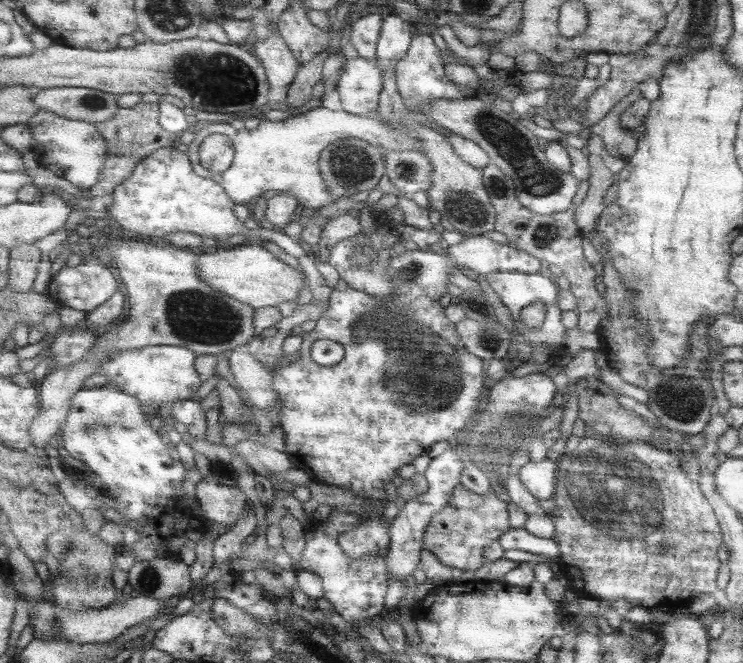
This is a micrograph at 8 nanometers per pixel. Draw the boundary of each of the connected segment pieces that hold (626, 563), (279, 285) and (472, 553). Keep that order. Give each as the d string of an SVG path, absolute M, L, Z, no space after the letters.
M589 434L587 440L583 440L583 444L575 450L573 456L559 460L557 492L555 492L557 510L553 512L555 522L557 522L555 540L559 542L559 548L561 548L561 554L563 554L561 566L565 570L567 582L575 590L585 590L597 600L609 600L609 602L627 600L633 608L637 608L637 606L653 608L653 606L659 604L657 600L663 600L663 598L667 598L667 600L689 600L689 598L699 598L699 596L711 596L717 590L715 576L717 576L717 568L721 564L719 564L715 552L723 544L719 522L717 522L717 518L713 514L711 504L701 494L699 484L685 478L685 474L679 470L677 462L679 462L679 454L675 450L671 450L671 448L663 448L663 446L657 448L651 442L621 442L617 438L605 438L605 436L593 436L593 434Z
M263 244L261 246L239 246L237 250L221 250L213 254L199 254L197 258L199 276L209 282L215 290L221 294L227 294L247 306L251 306L255 312L267 306L281 306L283 302L293 302L299 298L299 292L307 286L305 278L299 270L287 266L285 262L277 260L273 252L269 252Z
M459 486L453 494L451 504L435 514L433 524L425 532L425 548L431 550L445 566L461 570L479 570L485 564L485 548L499 542L503 534L511 530L507 502L499 500L499 494L491 492L485 496L475 494L469 488Z

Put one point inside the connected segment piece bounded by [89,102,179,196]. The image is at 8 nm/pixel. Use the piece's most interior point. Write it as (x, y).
(137, 131)

